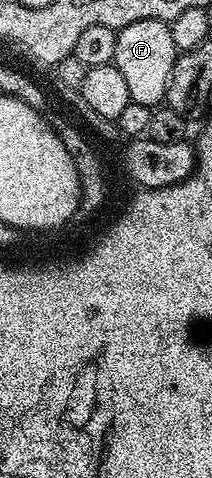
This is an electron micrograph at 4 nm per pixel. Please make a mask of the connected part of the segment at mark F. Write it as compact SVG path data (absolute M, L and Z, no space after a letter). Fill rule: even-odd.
M134 20L134 24L126 24L121 30L116 31L111 65L116 66L118 72L122 72L122 77L126 79L130 102L156 108L167 96L167 86L170 84L177 55L169 23L162 20Z

